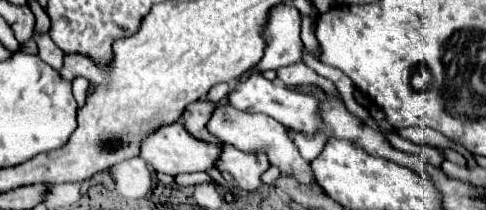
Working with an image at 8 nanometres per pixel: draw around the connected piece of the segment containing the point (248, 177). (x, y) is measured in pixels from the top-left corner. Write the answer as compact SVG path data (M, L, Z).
M222 144L222 150L224 152L222 152L216 168L220 172L230 172L242 190L248 190L248 192L260 190L264 184L262 174L270 168L266 156L246 154L246 152L240 152L240 150L224 146L224 144Z

